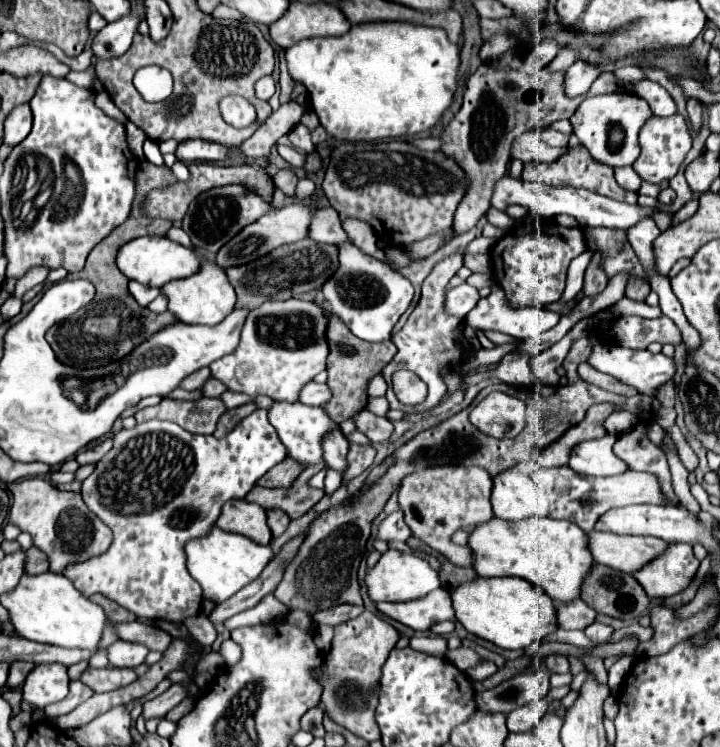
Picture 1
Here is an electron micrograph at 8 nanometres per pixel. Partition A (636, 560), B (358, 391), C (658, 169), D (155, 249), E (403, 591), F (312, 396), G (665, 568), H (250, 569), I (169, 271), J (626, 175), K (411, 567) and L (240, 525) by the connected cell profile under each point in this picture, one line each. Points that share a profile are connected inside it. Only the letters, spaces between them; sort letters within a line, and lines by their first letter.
A
B
C
D I
E K
F
G
H
J
L

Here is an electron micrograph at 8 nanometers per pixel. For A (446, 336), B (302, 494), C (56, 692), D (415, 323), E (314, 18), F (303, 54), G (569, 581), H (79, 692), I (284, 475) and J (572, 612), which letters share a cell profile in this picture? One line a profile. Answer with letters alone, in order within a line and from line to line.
A D
B
C
E
F
G
H
I
J

